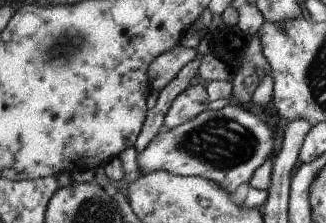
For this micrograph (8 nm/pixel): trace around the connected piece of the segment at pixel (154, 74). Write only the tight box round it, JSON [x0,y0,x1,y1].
[149,44,198,91]

